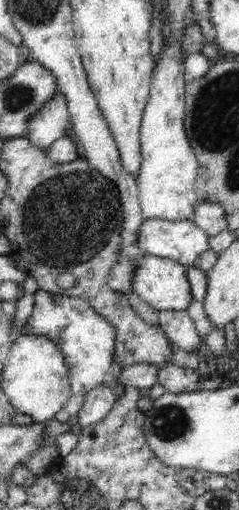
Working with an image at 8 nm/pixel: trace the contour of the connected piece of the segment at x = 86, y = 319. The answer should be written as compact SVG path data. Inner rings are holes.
M40 289L35 291L34 298L33 312L21 327L20 334L45 335L62 350L64 362L68 366L71 394L56 419L65 424L67 419L76 416L86 394L100 383L108 381L107 374L115 357L115 331L113 325L85 299Z

